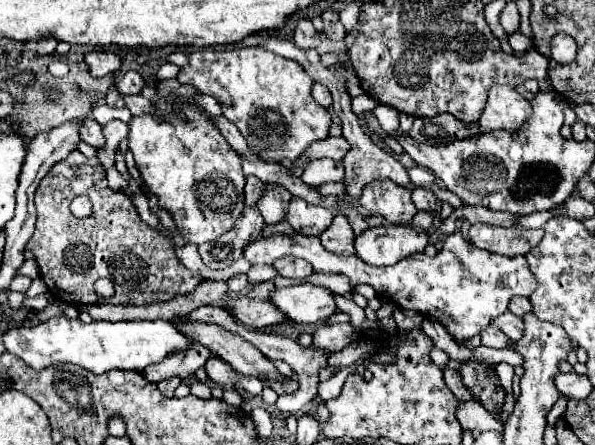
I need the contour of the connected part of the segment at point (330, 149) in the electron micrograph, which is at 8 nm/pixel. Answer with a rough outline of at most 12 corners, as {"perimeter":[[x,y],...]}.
{"perimeter":[[326,138],[306,150],[290,168],[300,176],[314,158],[342,160],[348,150],[344,138]]}

